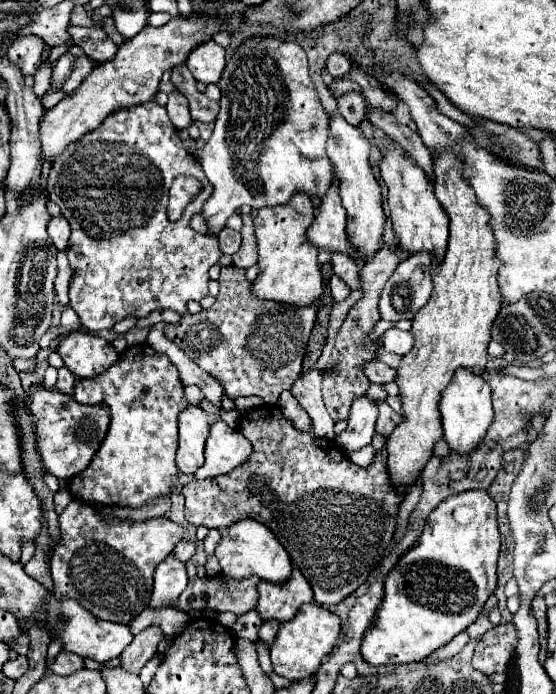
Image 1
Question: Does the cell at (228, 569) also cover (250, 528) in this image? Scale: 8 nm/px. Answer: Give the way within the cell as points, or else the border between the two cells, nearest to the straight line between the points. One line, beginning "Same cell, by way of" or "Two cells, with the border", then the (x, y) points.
Same cell, by way of (248, 554)

